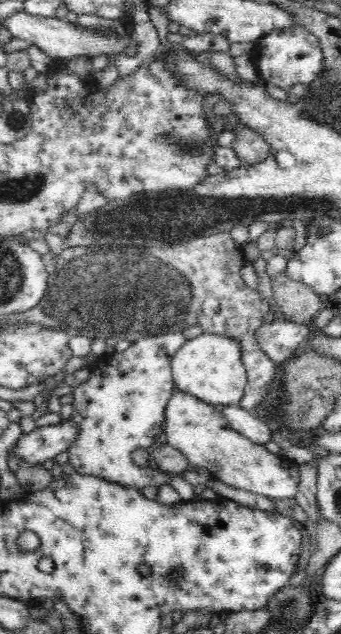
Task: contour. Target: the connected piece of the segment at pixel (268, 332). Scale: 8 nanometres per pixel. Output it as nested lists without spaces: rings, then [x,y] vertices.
[[[274,319],[258,327],[256,339],[260,349],[277,365],[282,365],[295,354],[295,350],[307,339],[312,325],[302,325],[284,319]]]

